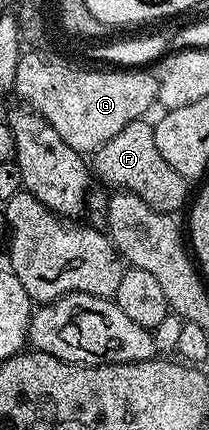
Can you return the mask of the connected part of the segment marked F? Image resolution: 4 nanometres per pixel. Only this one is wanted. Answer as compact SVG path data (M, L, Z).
M144 118L136 119L127 124L111 141L107 141L95 152L91 159L91 171L117 191L129 191L135 197L147 201L151 209L166 213L177 213L181 206L186 206L190 198L190 180L184 179L159 153L159 145L155 145L153 123Z

